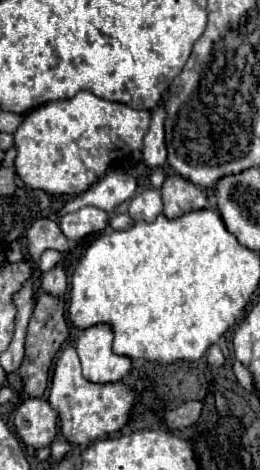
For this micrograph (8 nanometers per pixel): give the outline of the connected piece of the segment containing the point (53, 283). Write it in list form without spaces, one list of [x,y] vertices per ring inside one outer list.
[[[57,265],[55,269],[51,269],[43,281],[41,281],[41,289],[53,297],[63,297],[67,293],[67,277],[61,265]]]

